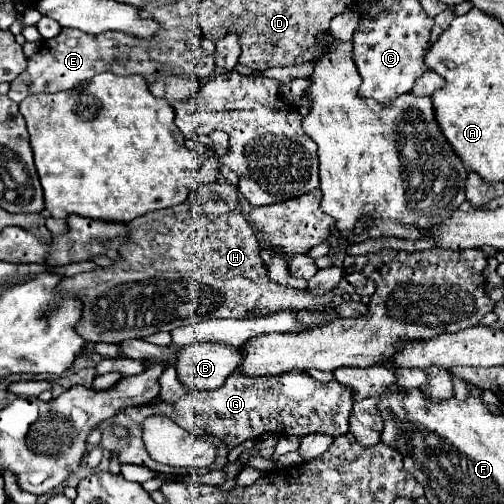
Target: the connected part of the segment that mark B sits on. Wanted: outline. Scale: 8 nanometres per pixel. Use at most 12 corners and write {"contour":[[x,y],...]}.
{"contour":[[185,347],[175,369],[187,393],[219,389],[237,347]]}

